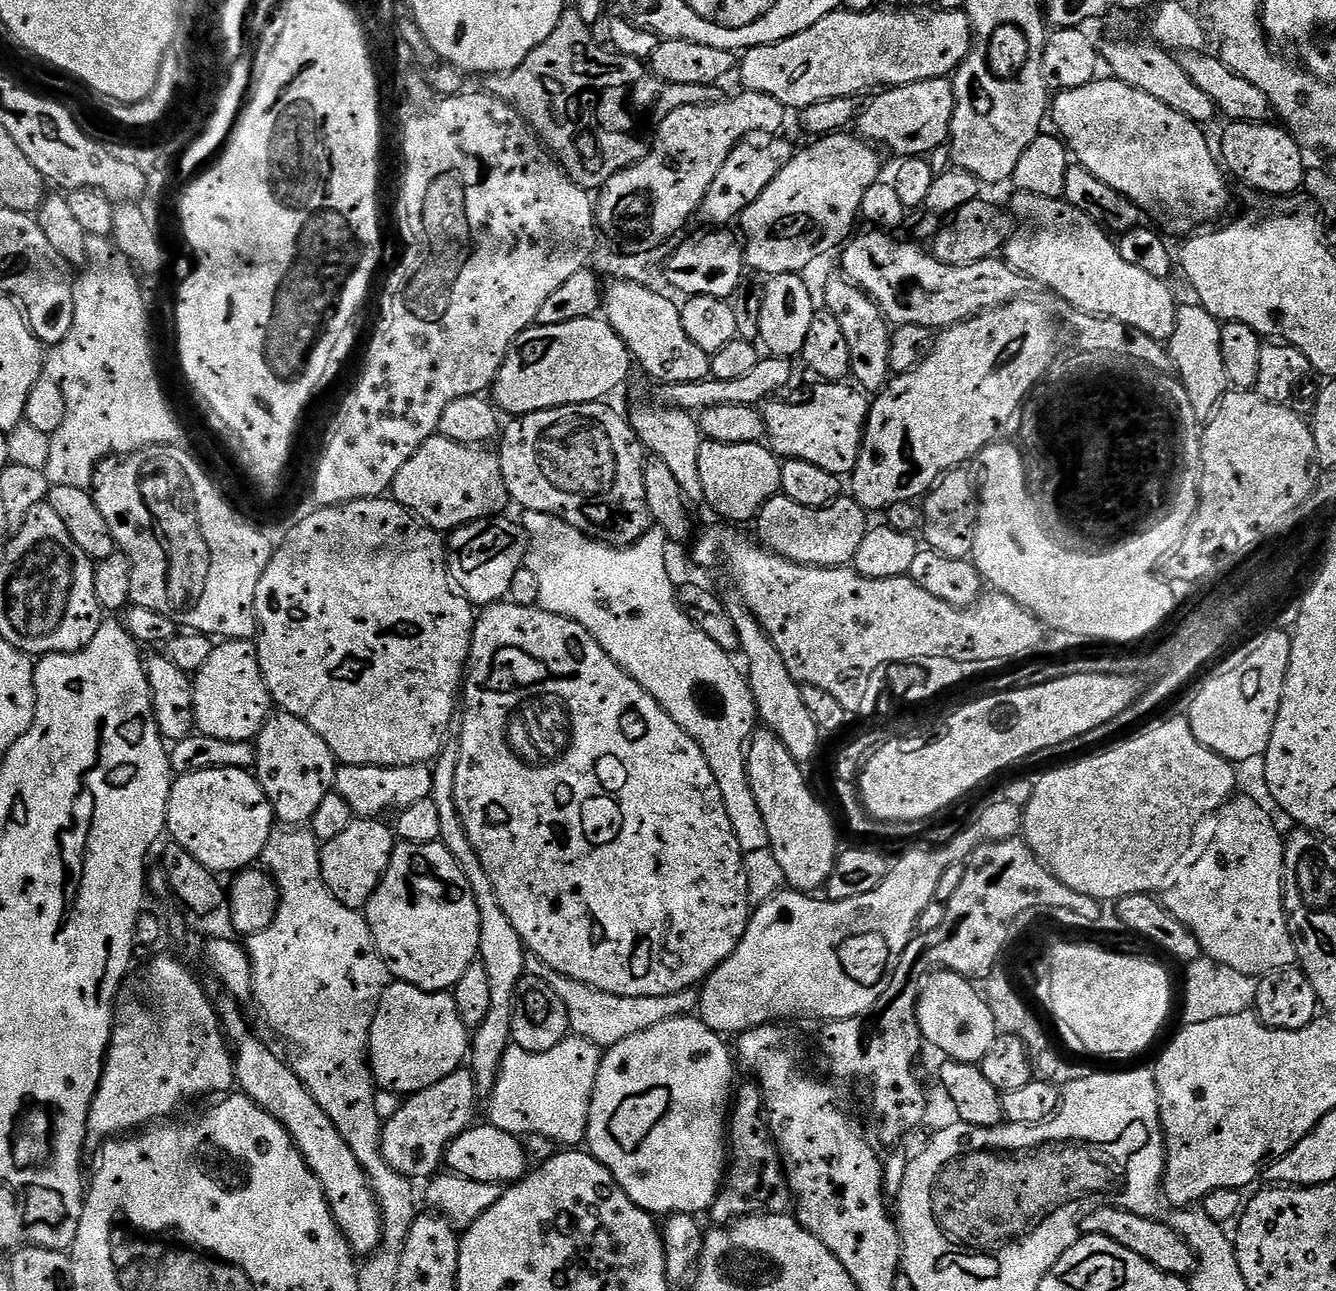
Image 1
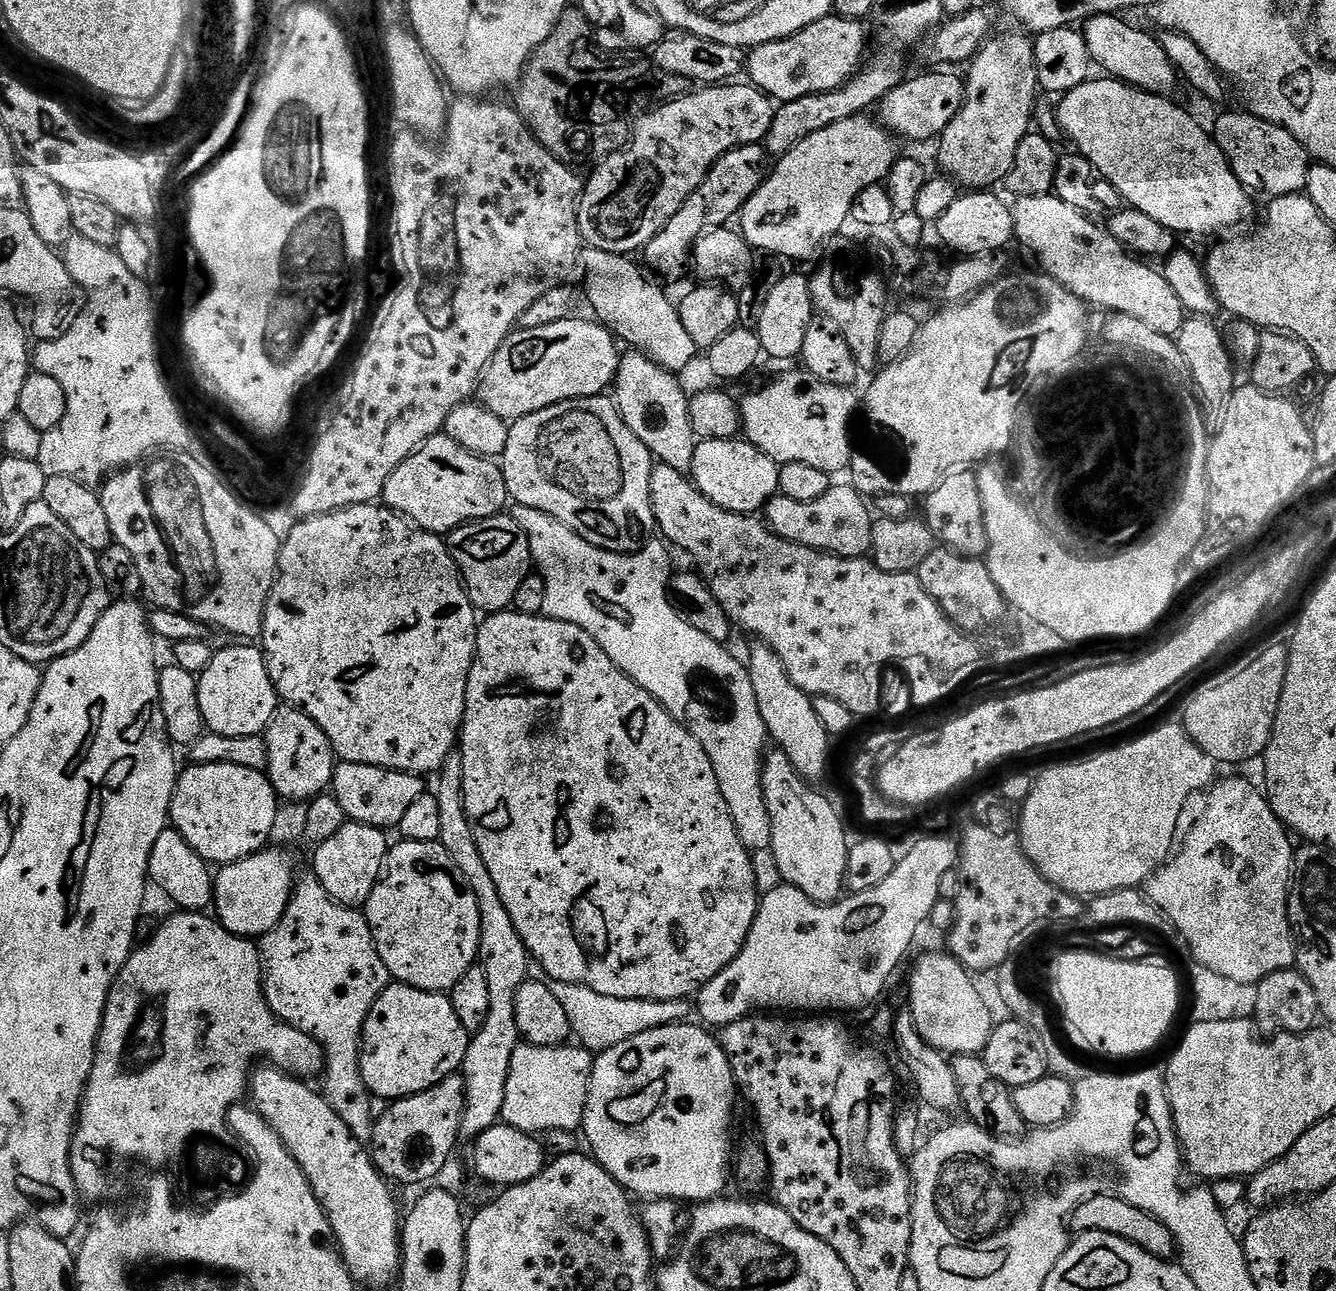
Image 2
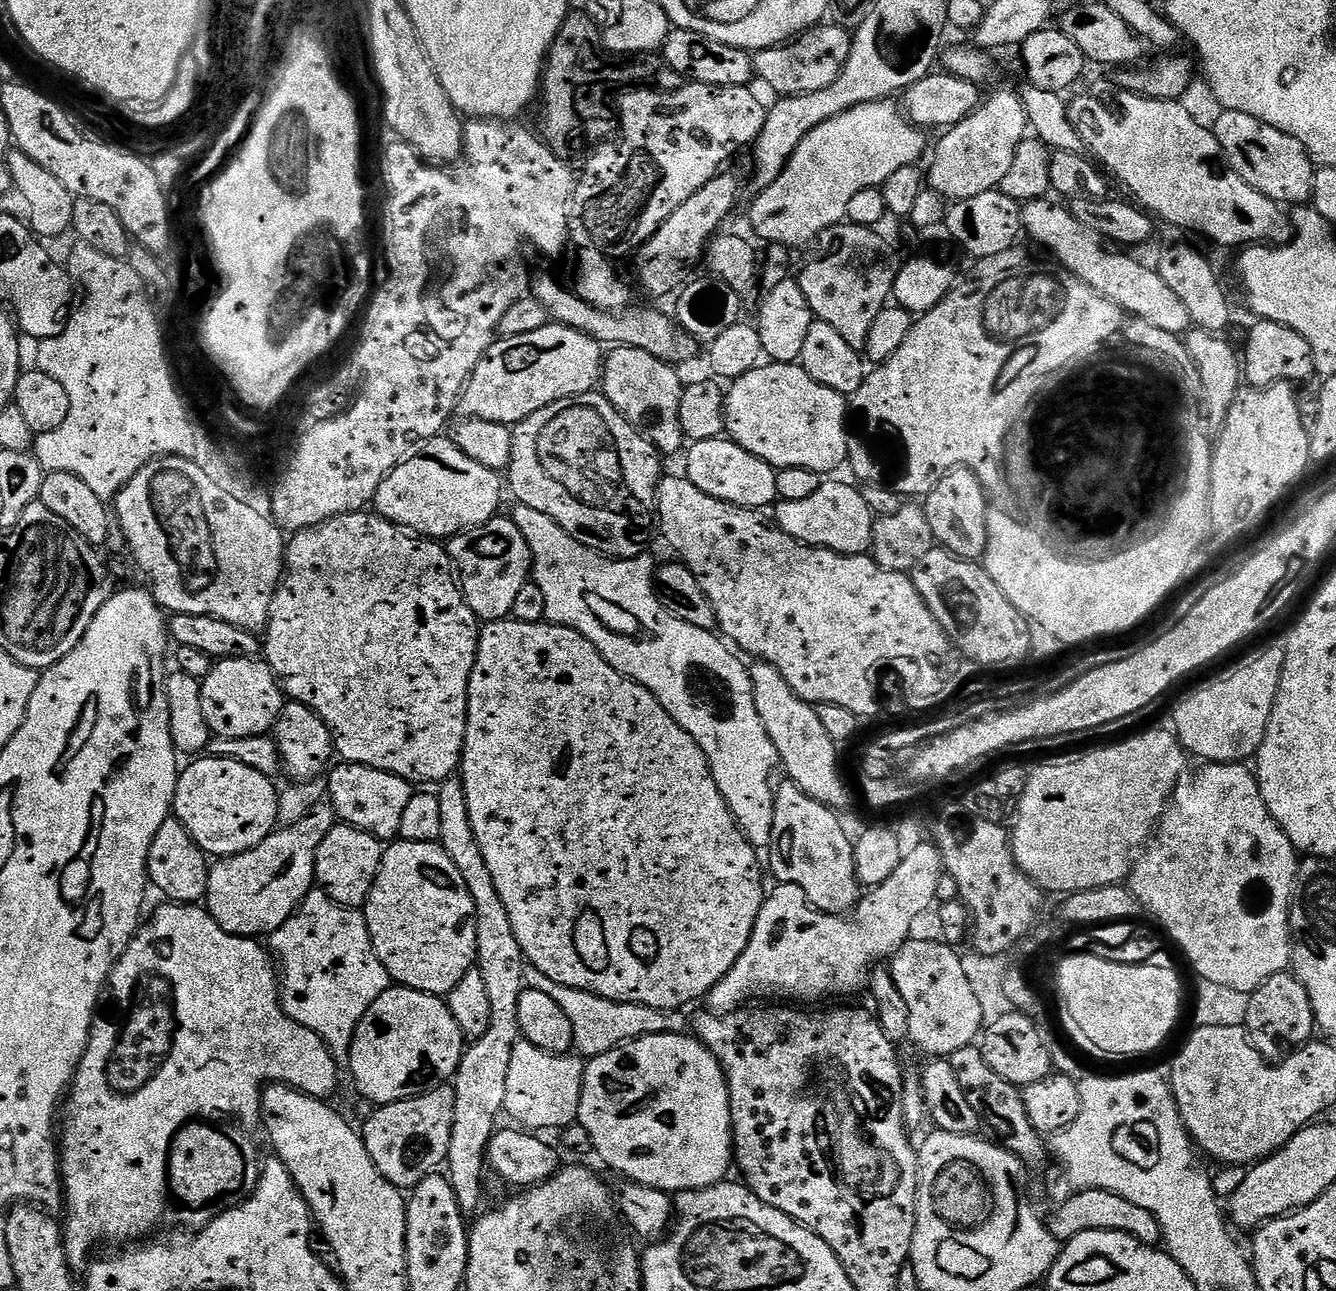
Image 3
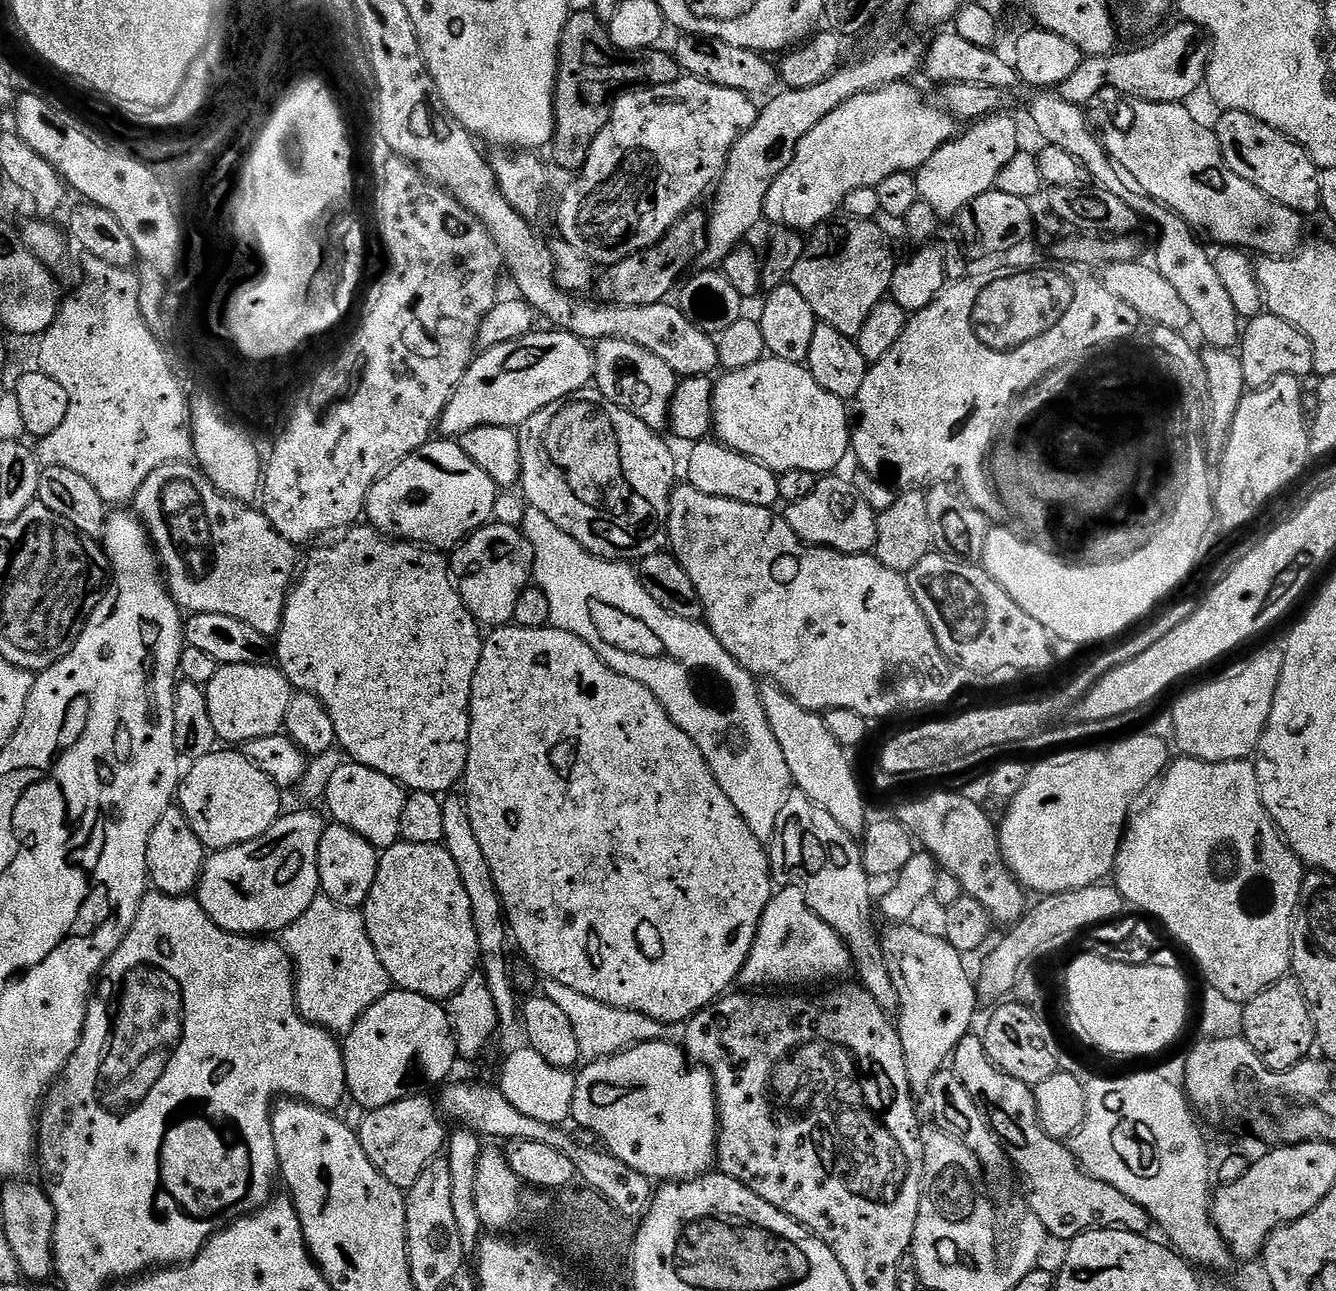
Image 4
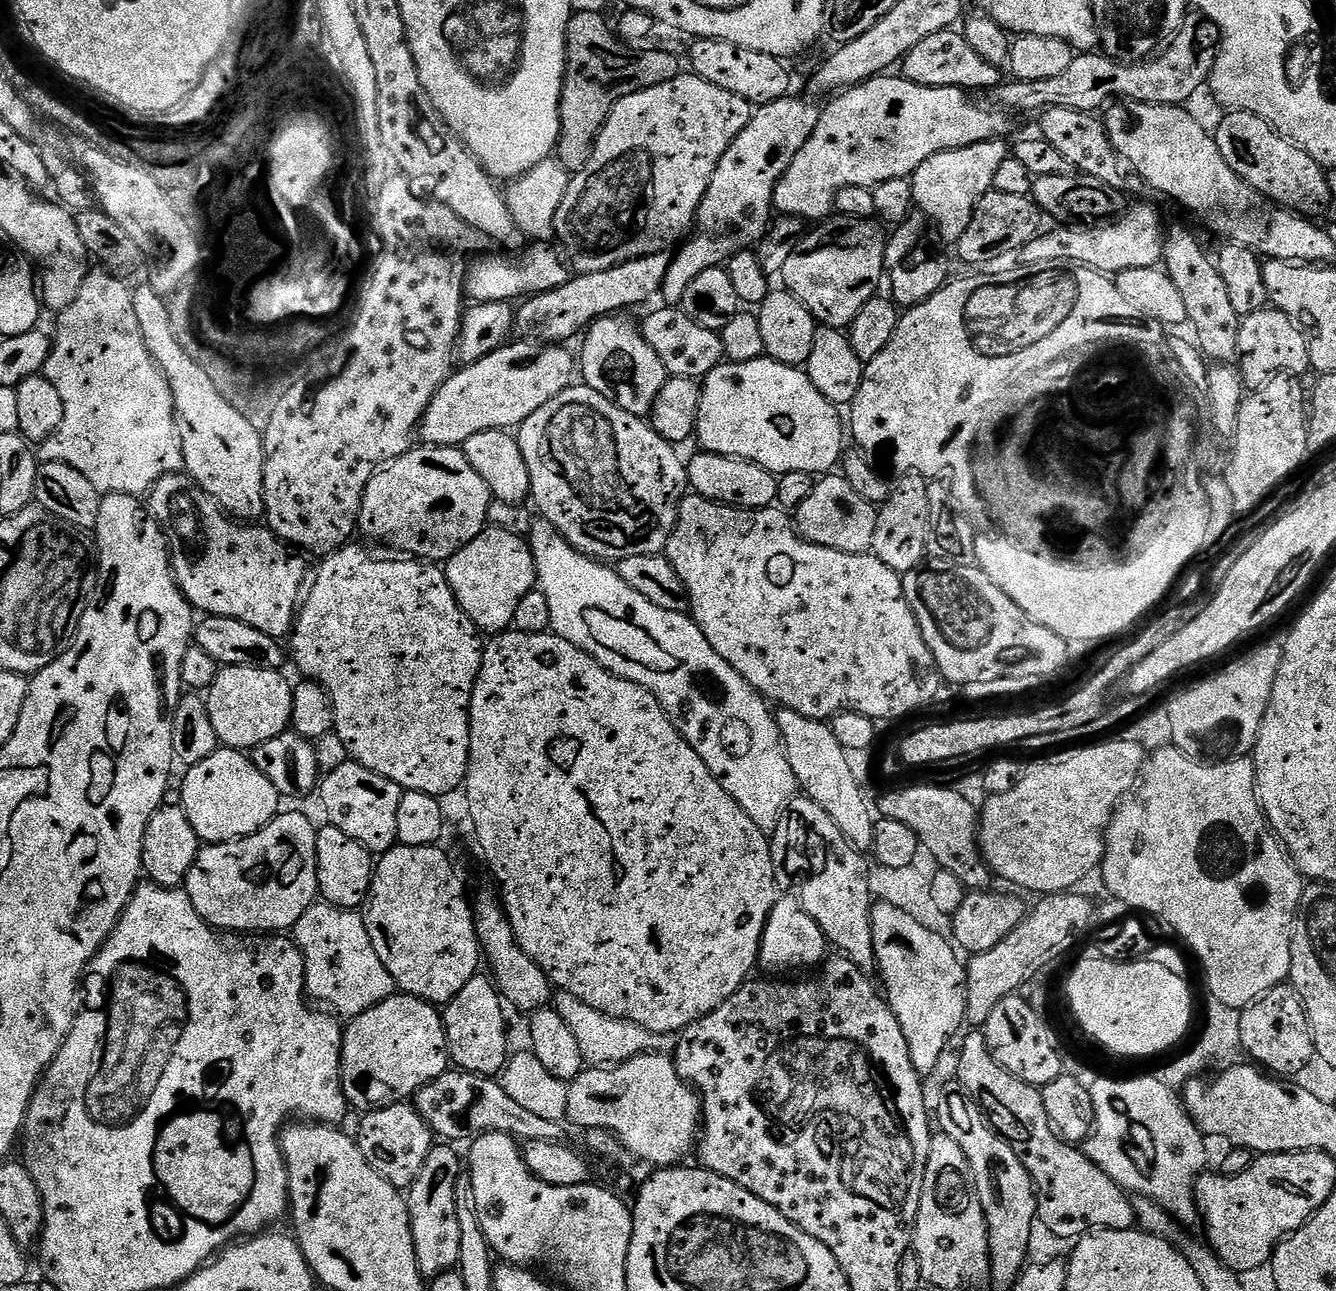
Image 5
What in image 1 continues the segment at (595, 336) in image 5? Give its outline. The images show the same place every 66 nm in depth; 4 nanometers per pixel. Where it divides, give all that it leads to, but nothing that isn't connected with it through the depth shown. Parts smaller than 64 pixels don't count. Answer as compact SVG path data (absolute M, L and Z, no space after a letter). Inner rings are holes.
M659 402L644 404L636 408L630 415L630 423L636 431L636 437L652 456L660 456L666 462L670 474L678 482L685 501L704 504L704 491L702 490L702 477L698 471L698 454L706 442L700 435L700 422L693 413L683 412L677 408L667 407ZM693 500L693 501L692 501Z

